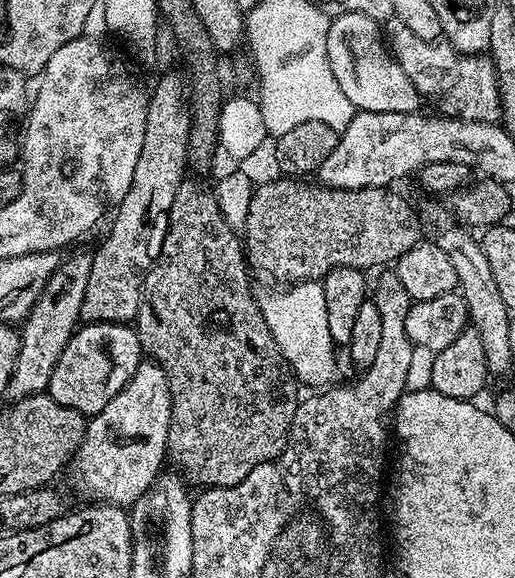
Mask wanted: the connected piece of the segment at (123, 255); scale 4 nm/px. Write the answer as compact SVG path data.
M161 74L156 88L148 95L146 137L142 137L142 154L134 168L134 181L130 181L130 193L126 193L120 206L115 208L116 220L108 236L92 255L90 282L86 285L86 297L82 301L81 320L131 324L140 312L144 283L154 262L153 249L159 249L164 244L168 232L168 210L174 205L176 190L185 178L184 167L189 166L190 91L185 76L176 74Z

